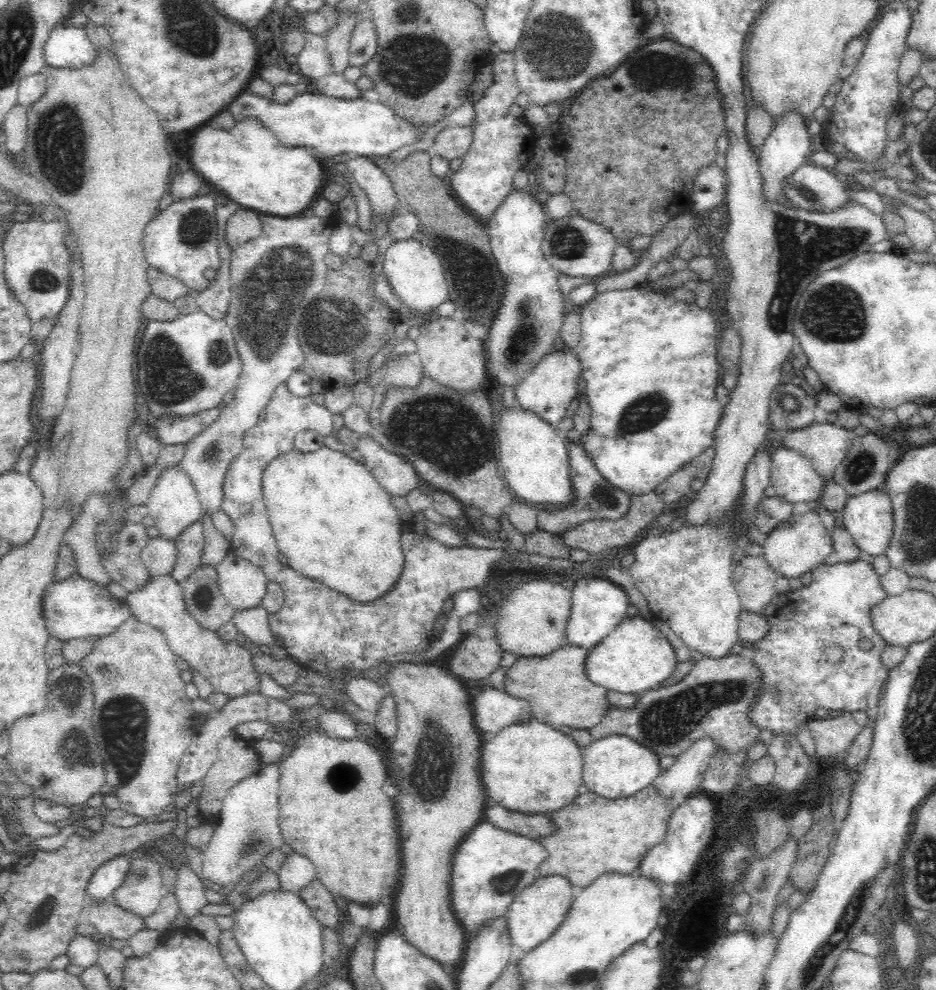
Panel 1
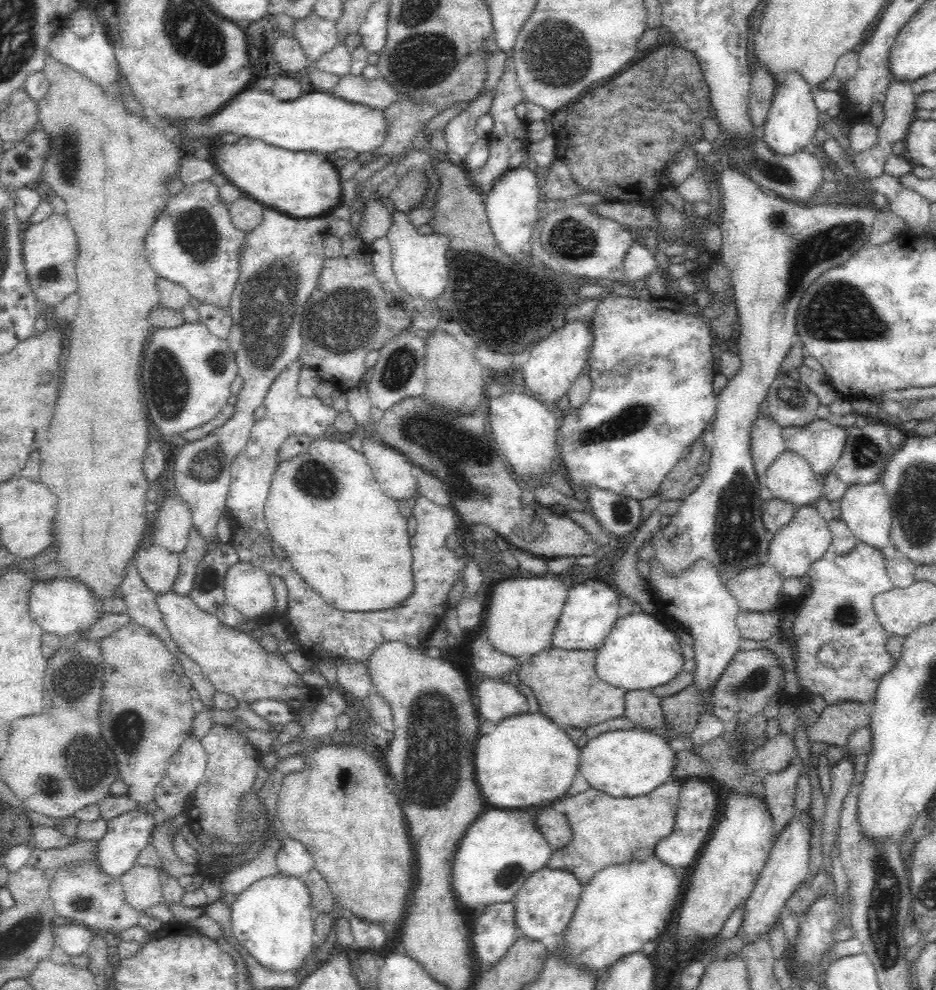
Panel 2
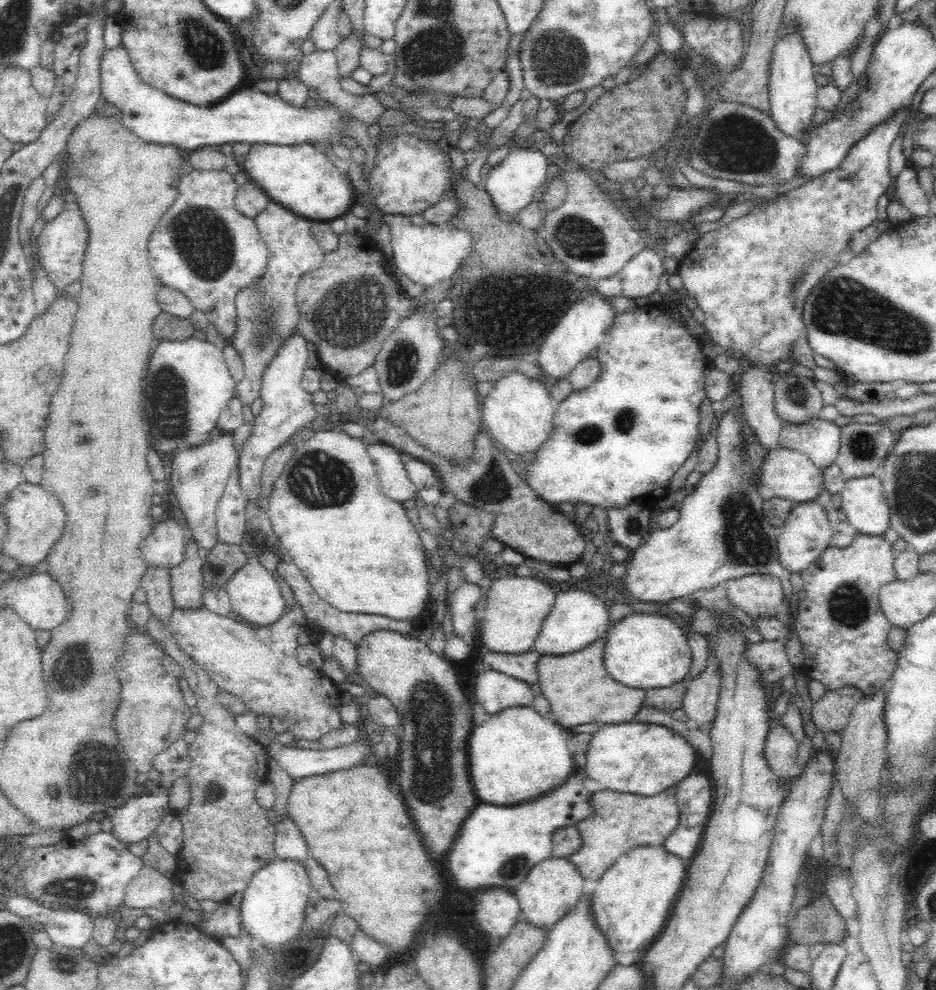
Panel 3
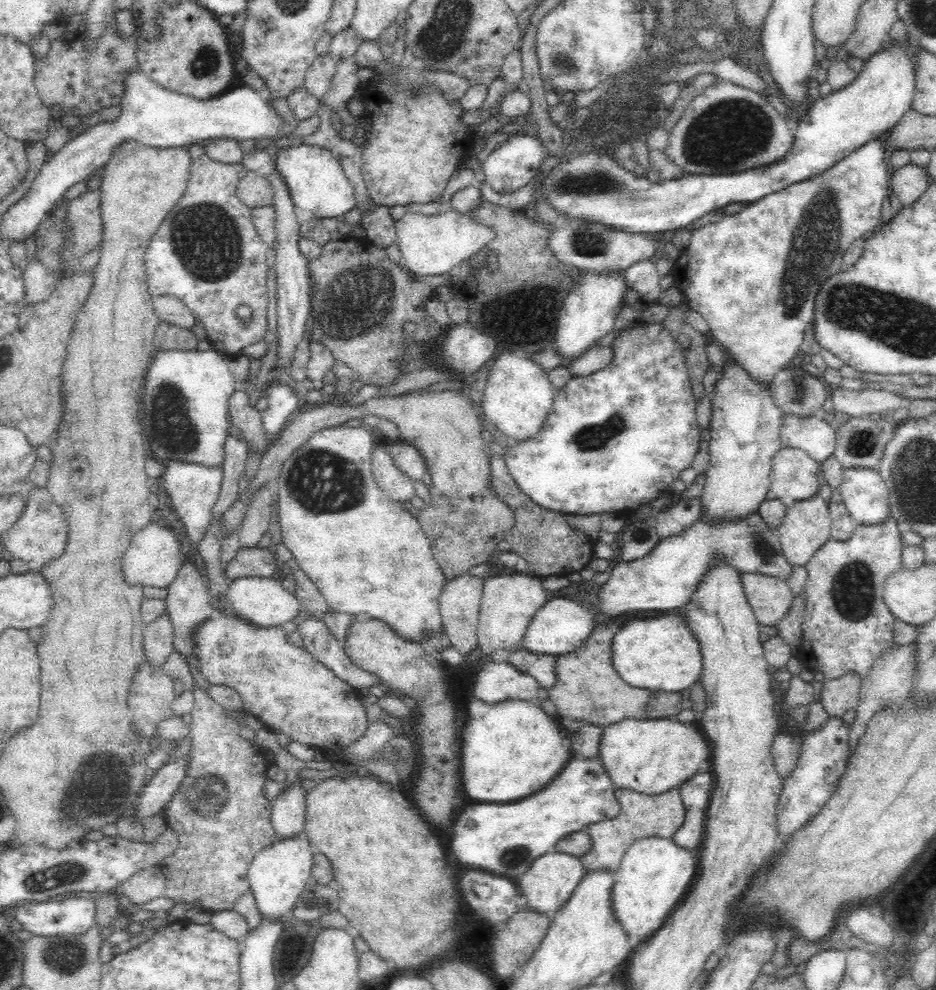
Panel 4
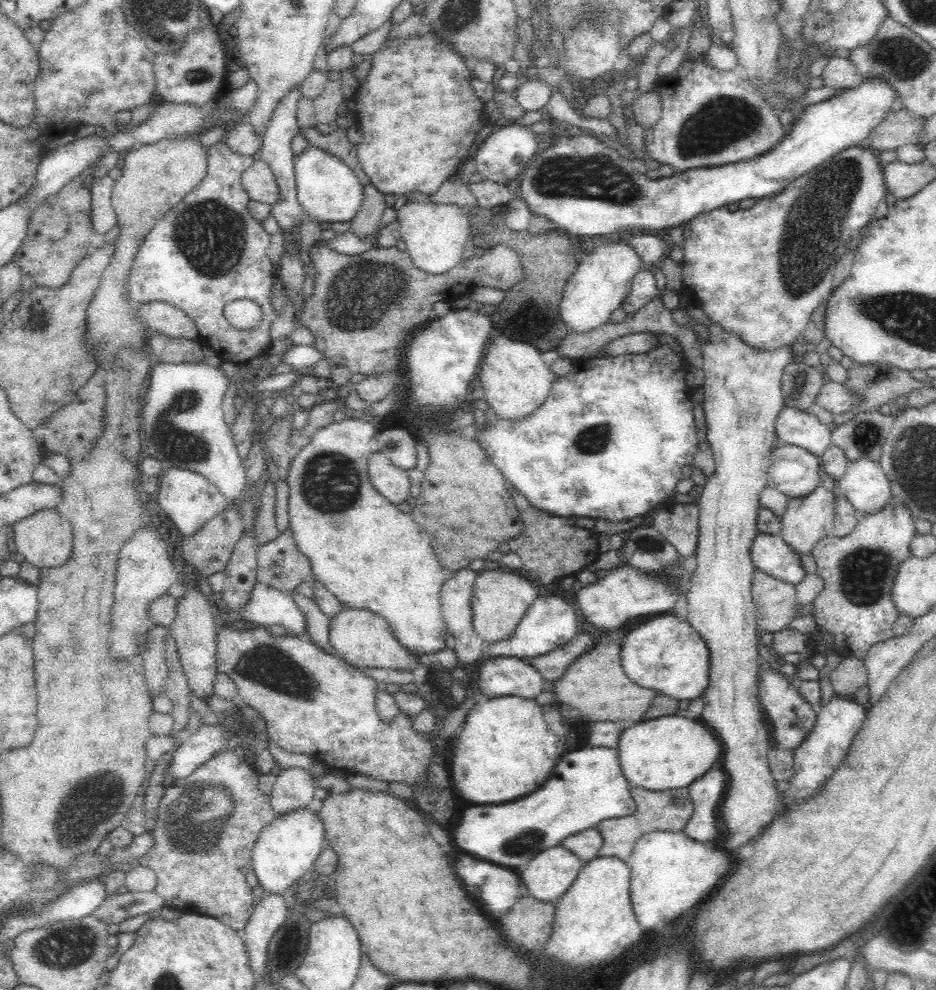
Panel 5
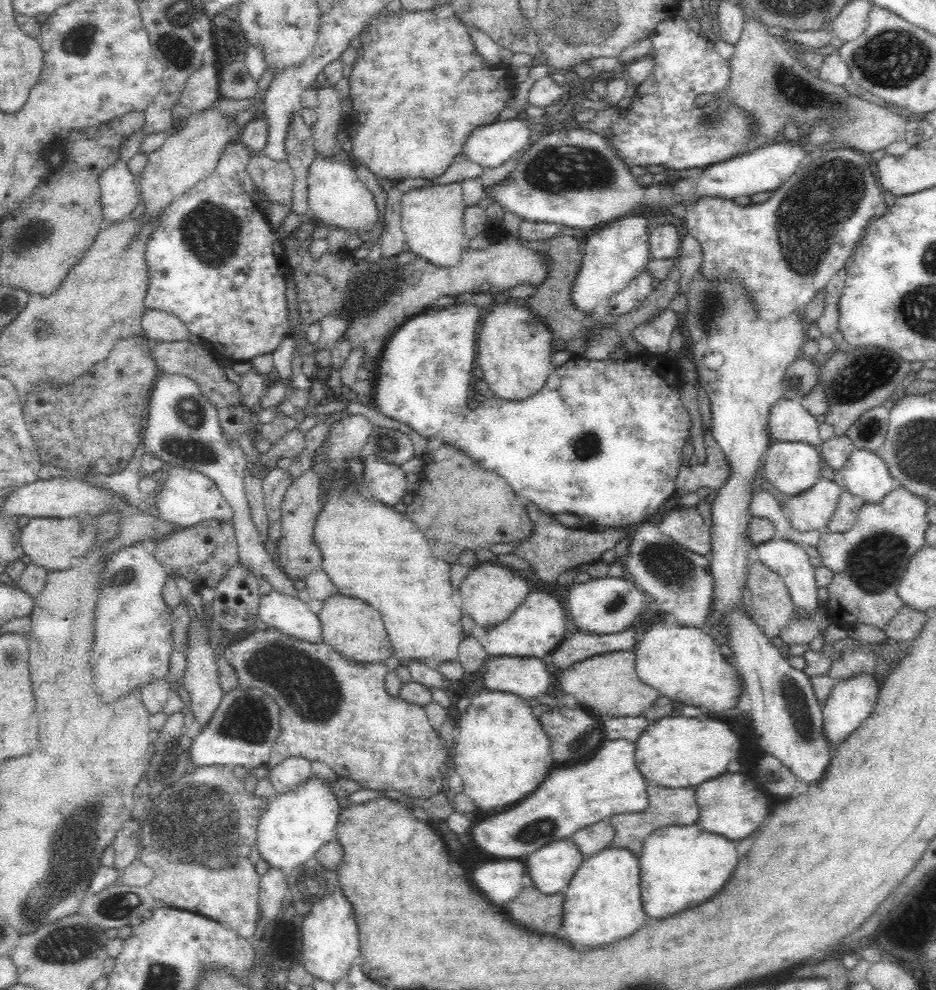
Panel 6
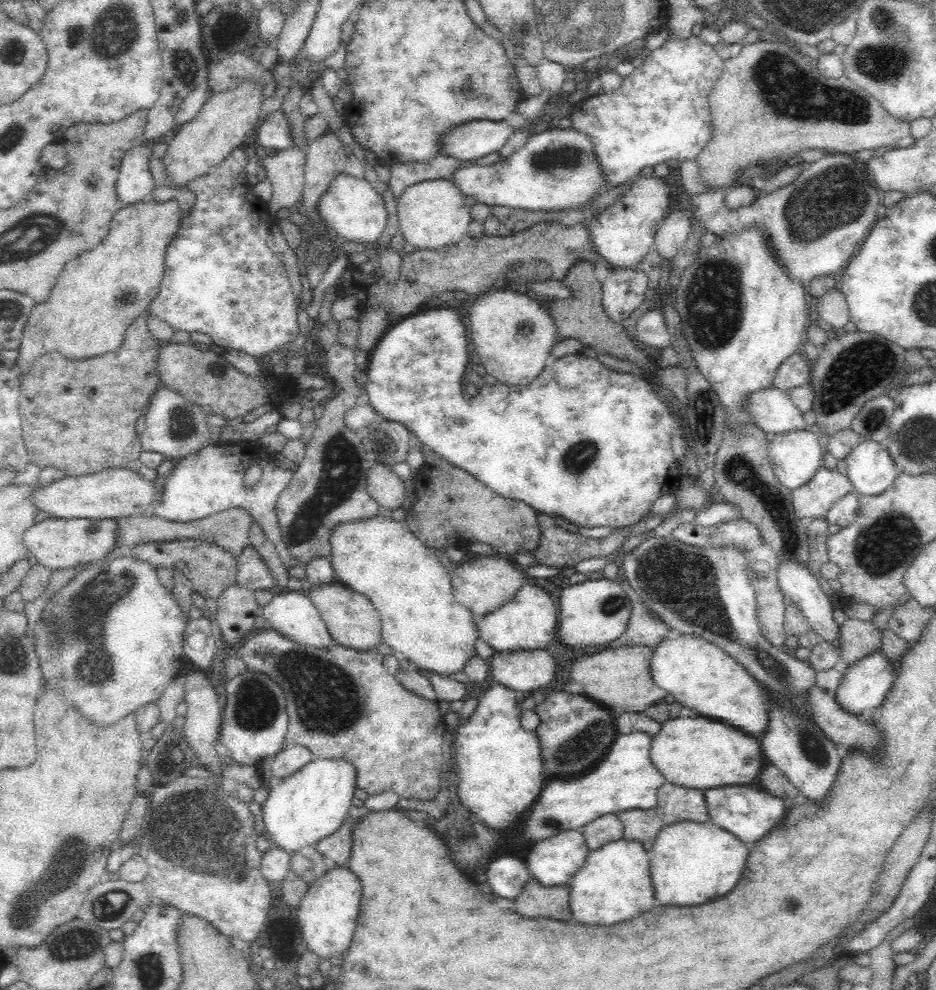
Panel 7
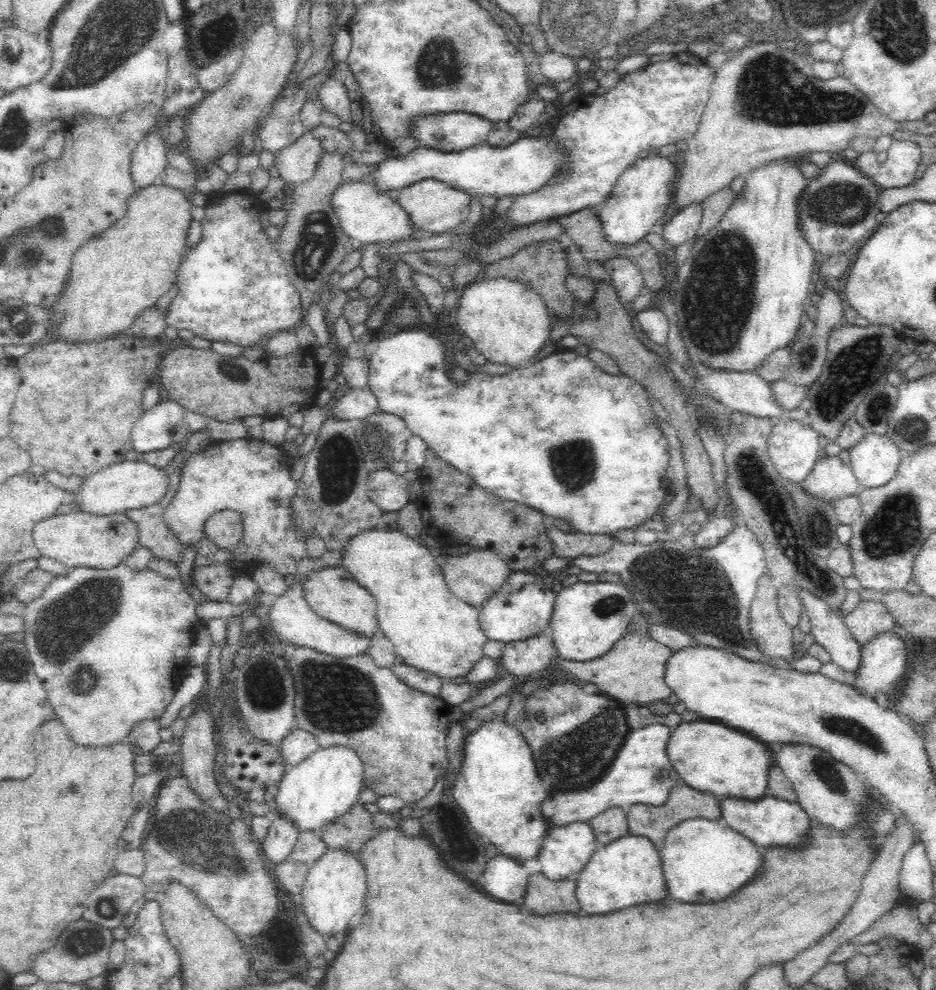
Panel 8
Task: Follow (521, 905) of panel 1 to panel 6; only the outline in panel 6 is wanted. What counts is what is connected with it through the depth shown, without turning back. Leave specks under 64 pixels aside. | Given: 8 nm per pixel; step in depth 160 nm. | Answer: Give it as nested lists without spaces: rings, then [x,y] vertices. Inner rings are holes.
[[[571,838],[552,841],[550,844],[530,853],[524,859],[525,872],[531,876],[534,886],[540,894],[562,893],[585,858]]]

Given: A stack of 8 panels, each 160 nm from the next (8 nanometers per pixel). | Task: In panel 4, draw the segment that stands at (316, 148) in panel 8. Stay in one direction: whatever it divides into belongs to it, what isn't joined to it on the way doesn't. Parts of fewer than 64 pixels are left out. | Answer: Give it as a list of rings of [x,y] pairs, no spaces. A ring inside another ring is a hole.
[[[247,172],[237,186],[236,196],[251,209],[273,204],[271,183],[266,177],[258,176],[254,172]]]

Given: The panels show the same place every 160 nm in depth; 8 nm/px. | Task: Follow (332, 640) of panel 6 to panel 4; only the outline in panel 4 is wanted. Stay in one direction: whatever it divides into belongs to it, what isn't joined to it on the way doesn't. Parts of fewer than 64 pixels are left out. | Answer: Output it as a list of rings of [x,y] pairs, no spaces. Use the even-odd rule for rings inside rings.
[[[362,617],[352,622],[346,638],[346,652],[359,669],[378,675],[383,688],[398,690],[406,701],[414,702],[416,722],[410,738],[420,749],[418,774],[412,790],[414,804],[421,818],[430,824],[433,832],[444,832],[453,824],[456,808],[462,806],[465,796],[461,786],[461,732],[464,724],[458,718],[458,707],[452,699],[444,678],[444,665],[427,654],[420,643],[404,639],[383,621]]]

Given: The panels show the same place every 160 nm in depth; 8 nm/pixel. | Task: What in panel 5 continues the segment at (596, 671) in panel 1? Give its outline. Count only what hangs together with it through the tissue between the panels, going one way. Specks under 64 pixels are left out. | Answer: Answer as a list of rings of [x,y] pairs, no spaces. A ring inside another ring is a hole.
[[[667,612],[640,626],[634,626],[622,642],[620,663],[630,681],[655,690],[676,700],[694,700],[708,686],[708,657],[706,642],[681,616]]]

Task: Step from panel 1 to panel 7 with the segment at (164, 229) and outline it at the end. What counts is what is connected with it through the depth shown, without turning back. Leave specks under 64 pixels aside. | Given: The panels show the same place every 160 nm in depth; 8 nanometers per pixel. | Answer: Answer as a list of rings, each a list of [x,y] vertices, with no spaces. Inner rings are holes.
[[[242,147],[232,149],[232,152],[228,154],[227,158],[219,166],[209,169],[204,175],[197,177],[186,185],[186,189],[195,196],[194,205],[186,215],[180,215],[180,220],[178,220],[179,230],[176,232],[172,242],[168,244],[166,253],[164,253],[164,274],[162,274],[162,280],[160,280],[160,290],[154,300],[149,302],[145,312],[148,312],[149,316],[155,316],[166,321],[176,331],[204,332],[204,334],[208,334],[212,338],[214,344],[221,346],[223,349],[242,351],[248,356],[258,359],[267,354],[274,356],[277,352],[285,349],[289,342],[296,339],[299,329],[294,291],[290,281],[288,281],[286,269],[284,269],[284,264],[280,257],[275,252],[272,252],[267,244],[274,219],[269,213],[268,203],[256,196],[254,191],[252,191],[252,187],[246,181],[246,178],[248,178],[246,170],[250,156],[251,150],[244,150]]]

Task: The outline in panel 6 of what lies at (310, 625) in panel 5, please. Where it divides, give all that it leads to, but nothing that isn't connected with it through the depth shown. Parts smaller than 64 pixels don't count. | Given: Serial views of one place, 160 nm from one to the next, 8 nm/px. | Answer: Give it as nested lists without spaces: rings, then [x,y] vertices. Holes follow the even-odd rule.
[[[160,372],[153,384],[148,424],[146,429],[143,429],[141,442],[143,453],[150,453],[164,460],[167,467],[178,465],[212,479],[232,509],[231,520],[239,546],[239,562],[249,568],[259,580],[268,580],[273,590],[292,598],[299,598],[299,590],[295,588],[294,582],[270,559],[270,554],[264,549],[258,529],[251,519],[245,493],[245,474],[249,468],[246,455],[238,445],[230,443],[224,436],[219,423],[219,409],[203,395],[198,383],[181,374]]]

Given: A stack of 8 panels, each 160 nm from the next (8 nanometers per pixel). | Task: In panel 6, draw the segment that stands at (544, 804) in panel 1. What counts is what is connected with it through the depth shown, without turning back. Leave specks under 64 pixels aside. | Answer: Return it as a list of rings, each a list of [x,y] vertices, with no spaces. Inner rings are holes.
[[[506,692],[476,694],[458,720],[455,746],[451,750],[449,759],[462,779],[462,797],[473,800],[474,804],[484,812],[502,812],[508,806],[524,800],[544,782],[552,768],[552,764],[550,766],[546,764],[546,760],[551,760],[548,758],[551,752],[550,742],[538,717],[534,716],[533,708],[516,694],[506,694]]]

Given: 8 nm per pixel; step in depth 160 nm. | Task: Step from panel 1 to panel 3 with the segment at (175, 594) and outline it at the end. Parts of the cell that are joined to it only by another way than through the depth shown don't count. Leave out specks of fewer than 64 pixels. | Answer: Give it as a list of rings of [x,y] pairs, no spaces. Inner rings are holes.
[[[298,604],[294,606],[294,610],[290,614],[282,616],[272,625],[260,628],[250,628],[246,624],[241,624],[234,616],[222,617],[213,614],[205,607],[186,610],[175,606],[169,621],[169,631],[178,643],[178,647],[208,673],[220,691],[240,698],[249,711],[268,717],[280,717],[286,723],[287,730],[296,739],[319,740],[326,732],[343,726],[339,714],[342,706],[340,703],[342,692],[336,689],[335,681],[325,675],[322,670],[302,666],[296,659],[298,634],[306,631],[308,625],[309,623]]]

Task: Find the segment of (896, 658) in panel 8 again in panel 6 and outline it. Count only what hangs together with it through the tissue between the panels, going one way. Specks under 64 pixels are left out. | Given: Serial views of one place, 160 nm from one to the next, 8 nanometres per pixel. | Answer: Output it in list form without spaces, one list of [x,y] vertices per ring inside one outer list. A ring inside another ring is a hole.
[[[873,673],[856,675],[845,681],[838,681],[832,687],[826,702],[822,704],[824,737],[830,741],[830,746],[841,743],[849,737],[858,727],[860,727],[874,711],[874,706],[878,702],[878,692],[880,684],[874,679]]]

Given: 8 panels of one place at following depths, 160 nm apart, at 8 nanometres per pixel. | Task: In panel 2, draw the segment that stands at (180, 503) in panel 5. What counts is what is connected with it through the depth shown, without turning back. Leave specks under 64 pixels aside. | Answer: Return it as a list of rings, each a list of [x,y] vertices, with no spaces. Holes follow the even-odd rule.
[[[264,207],[261,223],[248,232],[241,250],[238,252],[238,280],[230,296],[229,313],[231,329],[227,336],[230,350],[235,354],[239,366],[239,376],[244,381],[242,389],[234,402],[234,412],[222,426],[208,432],[204,438],[188,441],[179,450],[175,461],[174,482],[171,484],[175,492],[189,504],[193,514],[193,527],[212,542],[216,537],[216,523],[225,512],[225,500],[231,483],[231,466],[236,455],[246,446],[254,426],[254,411],[263,405],[268,389],[274,384],[287,366],[298,360],[303,344],[300,334],[300,322],[304,316],[304,307],[318,284],[323,262],[327,259],[324,251],[324,238],[329,234],[327,216],[312,218],[294,218],[276,209]]]

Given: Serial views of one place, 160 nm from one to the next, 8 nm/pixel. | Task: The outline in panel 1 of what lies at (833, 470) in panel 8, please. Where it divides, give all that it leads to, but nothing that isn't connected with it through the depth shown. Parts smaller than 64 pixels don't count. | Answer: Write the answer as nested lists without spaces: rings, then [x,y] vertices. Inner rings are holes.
[[[816,511],[792,514],[790,518],[767,533],[763,557],[765,561],[786,579],[799,578],[818,565],[827,564],[833,558],[833,538],[826,530]]]

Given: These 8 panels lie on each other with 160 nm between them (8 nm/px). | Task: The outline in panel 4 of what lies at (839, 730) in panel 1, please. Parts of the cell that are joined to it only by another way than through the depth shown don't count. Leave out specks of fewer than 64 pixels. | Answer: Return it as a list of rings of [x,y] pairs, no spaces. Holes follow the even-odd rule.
[[[848,673],[837,679],[823,681],[819,702],[828,717],[841,718],[857,708],[862,681],[856,673]]]

